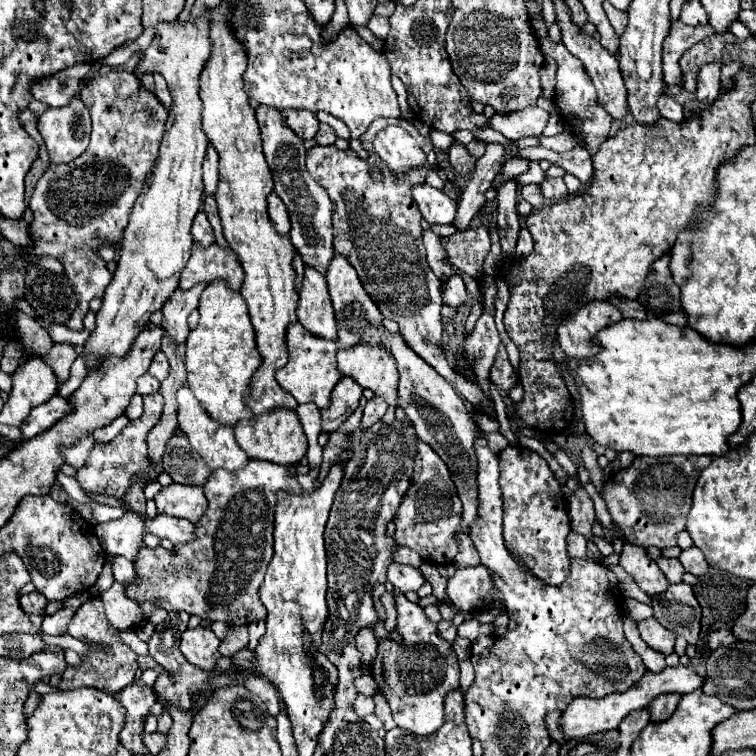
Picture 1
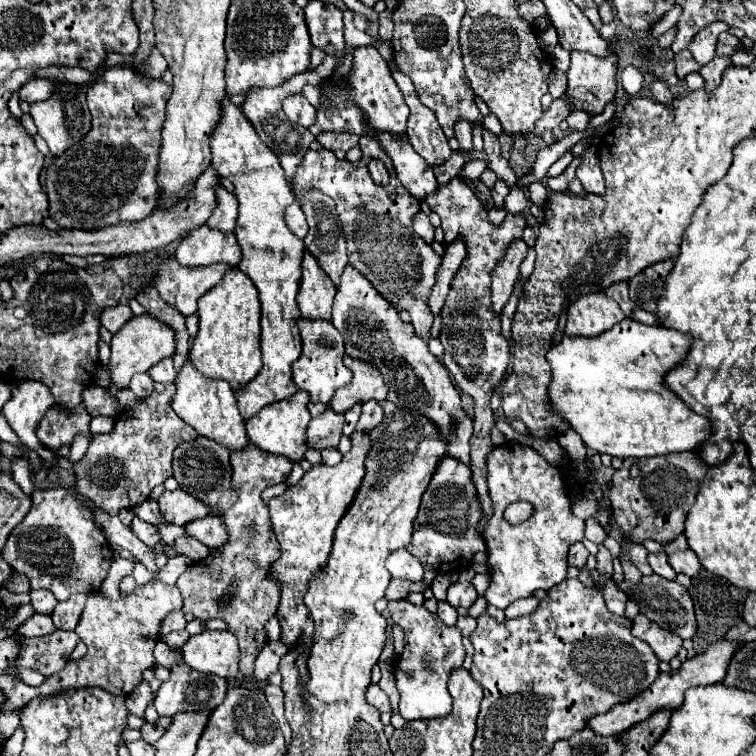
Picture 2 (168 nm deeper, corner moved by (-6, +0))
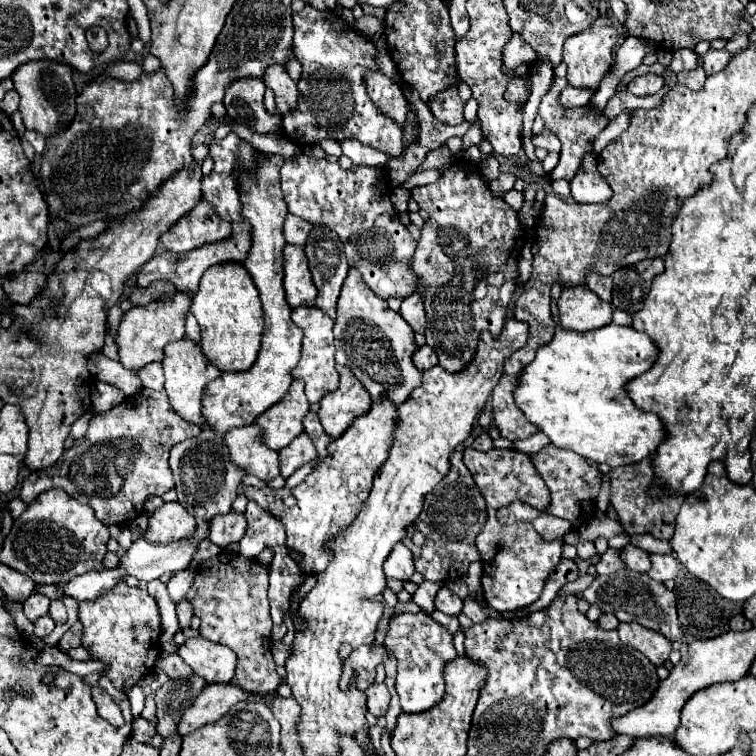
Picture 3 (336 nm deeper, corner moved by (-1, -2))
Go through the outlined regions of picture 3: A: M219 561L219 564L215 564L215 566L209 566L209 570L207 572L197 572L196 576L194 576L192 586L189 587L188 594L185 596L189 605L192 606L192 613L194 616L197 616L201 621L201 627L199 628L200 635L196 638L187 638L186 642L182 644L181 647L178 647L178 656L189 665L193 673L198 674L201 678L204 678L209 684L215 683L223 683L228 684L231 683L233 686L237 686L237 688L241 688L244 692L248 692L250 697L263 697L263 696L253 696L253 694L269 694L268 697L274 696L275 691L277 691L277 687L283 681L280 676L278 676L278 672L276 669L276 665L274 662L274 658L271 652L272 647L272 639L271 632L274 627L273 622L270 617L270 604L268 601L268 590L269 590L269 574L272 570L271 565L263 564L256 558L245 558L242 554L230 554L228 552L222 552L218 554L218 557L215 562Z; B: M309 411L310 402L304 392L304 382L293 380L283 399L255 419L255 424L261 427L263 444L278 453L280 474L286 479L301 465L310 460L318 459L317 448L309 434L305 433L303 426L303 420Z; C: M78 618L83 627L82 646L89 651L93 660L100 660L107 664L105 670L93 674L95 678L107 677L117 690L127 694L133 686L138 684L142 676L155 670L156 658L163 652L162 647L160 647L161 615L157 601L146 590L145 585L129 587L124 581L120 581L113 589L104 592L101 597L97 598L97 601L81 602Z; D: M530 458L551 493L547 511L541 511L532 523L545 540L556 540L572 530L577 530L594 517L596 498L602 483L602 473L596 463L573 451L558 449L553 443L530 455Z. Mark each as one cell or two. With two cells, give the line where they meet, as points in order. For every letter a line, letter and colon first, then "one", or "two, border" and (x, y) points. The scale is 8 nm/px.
A: two, border (200, 635), (211, 641), (226, 645), (236, 656), (236, 667), (230, 682)
B: two, border (304, 431), (290, 442), (277, 452)
C: one
D: two, border (545, 512), (567, 519), (573, 529)

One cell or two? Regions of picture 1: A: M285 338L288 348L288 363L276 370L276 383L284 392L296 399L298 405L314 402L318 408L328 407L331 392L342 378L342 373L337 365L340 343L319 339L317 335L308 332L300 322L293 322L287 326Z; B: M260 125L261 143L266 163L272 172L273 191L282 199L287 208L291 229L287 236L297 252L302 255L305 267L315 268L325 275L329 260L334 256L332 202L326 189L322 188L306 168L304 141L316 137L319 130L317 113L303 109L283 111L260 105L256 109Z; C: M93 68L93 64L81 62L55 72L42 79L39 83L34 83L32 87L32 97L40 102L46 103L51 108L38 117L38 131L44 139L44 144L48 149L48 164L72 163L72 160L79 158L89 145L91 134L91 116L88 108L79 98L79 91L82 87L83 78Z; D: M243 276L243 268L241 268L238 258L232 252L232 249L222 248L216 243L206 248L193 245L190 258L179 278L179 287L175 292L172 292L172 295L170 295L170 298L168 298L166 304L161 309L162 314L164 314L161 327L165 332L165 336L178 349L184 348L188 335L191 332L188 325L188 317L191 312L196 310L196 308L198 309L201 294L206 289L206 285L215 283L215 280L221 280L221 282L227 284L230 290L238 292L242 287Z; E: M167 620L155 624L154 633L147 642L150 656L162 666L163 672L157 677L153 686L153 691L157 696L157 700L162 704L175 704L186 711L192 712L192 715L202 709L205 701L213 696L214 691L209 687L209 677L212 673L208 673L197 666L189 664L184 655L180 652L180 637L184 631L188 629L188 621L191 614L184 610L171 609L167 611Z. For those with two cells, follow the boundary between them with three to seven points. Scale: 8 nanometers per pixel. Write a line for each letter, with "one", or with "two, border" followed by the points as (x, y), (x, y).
A: one
B: two, border (283, 113), (282, 118), (285, 123), (303, 141)
C: two, border (78, 97), (75, 97), (66, 105), (50, 108)
D: two, border (205, 285), (200, 282), (187, 290), (179, 288)
E: one

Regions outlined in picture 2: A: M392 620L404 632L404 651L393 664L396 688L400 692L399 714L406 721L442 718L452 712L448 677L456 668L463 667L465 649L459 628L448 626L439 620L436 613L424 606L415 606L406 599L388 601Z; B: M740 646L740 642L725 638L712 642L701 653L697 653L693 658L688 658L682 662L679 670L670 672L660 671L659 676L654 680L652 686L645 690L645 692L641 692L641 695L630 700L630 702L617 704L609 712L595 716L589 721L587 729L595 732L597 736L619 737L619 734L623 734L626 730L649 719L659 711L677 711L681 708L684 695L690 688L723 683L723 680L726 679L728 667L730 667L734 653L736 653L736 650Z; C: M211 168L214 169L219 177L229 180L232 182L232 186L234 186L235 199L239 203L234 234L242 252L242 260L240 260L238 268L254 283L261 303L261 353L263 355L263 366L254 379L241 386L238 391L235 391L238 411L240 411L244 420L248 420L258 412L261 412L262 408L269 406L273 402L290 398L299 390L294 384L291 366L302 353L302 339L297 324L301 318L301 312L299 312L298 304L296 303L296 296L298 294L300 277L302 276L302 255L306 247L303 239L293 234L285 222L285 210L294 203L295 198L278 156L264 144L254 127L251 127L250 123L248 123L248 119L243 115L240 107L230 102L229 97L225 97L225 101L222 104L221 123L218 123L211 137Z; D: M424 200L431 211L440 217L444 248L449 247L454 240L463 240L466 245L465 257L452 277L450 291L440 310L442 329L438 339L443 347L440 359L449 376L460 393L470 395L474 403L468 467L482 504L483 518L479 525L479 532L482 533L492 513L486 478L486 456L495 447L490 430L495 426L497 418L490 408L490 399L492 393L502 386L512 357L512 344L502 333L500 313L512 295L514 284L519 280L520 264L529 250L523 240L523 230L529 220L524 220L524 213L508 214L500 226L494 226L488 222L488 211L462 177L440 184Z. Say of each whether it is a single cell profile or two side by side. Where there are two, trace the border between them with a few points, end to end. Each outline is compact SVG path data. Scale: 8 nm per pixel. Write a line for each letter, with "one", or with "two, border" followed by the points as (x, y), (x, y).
A: one
B: one
C: one
D: two, border (522, 239), (517, 239), (508, 247), (492, 270), (490, 299), (492, 308), (499, 314)

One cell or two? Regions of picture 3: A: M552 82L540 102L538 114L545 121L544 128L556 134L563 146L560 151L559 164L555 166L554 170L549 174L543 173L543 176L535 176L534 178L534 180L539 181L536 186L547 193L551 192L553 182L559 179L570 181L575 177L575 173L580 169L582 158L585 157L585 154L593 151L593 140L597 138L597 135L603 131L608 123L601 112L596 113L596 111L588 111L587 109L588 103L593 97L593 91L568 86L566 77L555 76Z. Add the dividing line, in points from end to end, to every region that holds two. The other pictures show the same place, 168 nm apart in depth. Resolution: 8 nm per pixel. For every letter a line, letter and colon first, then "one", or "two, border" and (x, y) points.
A: two, border (567, 86), (560, 92), (559, 105), (564, 110), (572, 109), (575, 106), (586, 107)

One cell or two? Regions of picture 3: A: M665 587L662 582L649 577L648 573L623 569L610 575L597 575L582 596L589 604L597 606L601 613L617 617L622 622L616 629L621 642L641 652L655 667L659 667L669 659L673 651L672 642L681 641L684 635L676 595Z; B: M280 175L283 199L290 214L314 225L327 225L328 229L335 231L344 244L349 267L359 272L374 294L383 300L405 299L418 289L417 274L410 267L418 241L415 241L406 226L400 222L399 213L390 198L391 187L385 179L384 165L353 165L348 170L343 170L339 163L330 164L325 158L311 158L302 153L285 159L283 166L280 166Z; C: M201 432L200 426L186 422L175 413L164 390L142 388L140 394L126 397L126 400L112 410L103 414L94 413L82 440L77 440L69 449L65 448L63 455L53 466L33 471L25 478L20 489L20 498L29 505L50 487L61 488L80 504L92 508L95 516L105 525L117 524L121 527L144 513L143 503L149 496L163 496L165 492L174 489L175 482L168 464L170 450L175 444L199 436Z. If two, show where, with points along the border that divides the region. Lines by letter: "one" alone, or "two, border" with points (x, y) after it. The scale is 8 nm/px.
A: two, border (622, 622), (636, 621), (646, 628), (662, 633), (671, 642)
B: one
C: one

